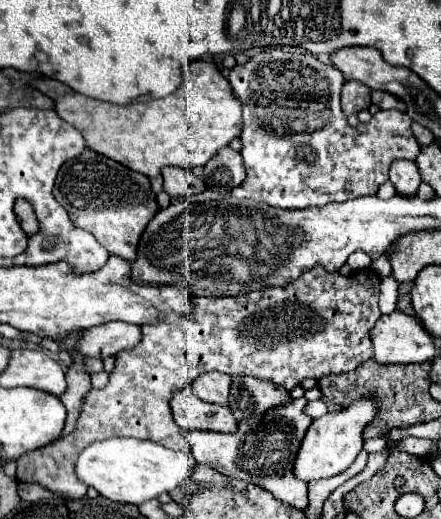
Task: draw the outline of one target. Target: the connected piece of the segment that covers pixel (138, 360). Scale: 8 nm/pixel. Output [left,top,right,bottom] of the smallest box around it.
[18,266,380,500]

